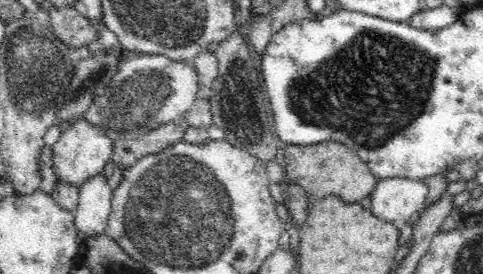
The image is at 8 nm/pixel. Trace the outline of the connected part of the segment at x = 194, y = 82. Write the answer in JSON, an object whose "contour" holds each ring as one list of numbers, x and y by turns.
{"contour":[[135,54,132,60,120,63,116,76,107,83,108,87,101,91,101,95,95,96,88,111,84,113,84,120,100,128,112,141,138,139,159,126,183,117,190,111,194,101,197,101,199,82,201,78,193,64,174,61,159,54]]}

